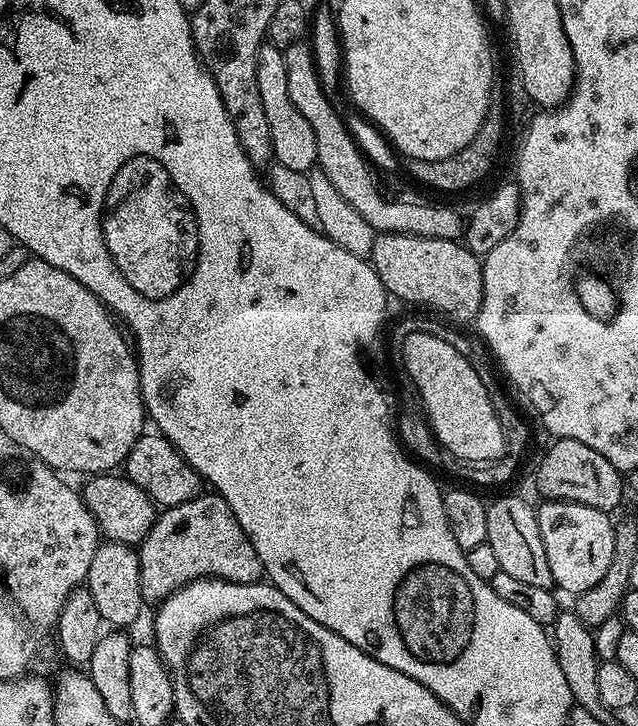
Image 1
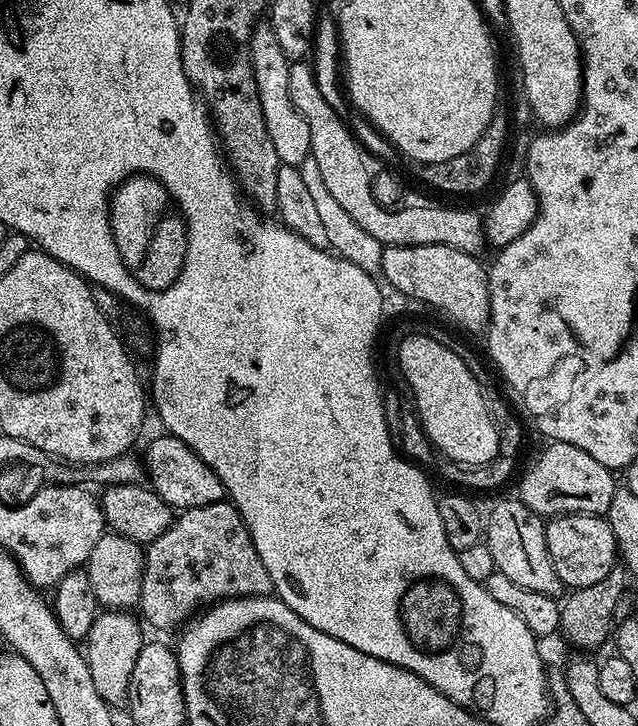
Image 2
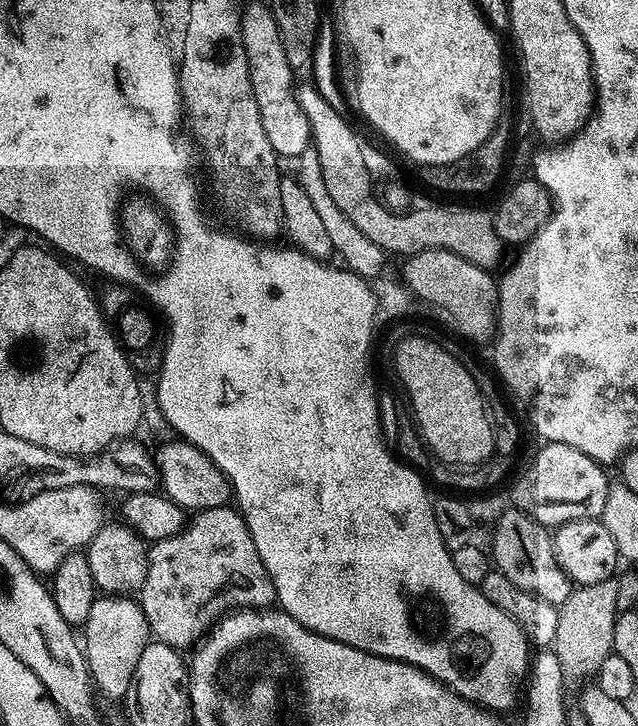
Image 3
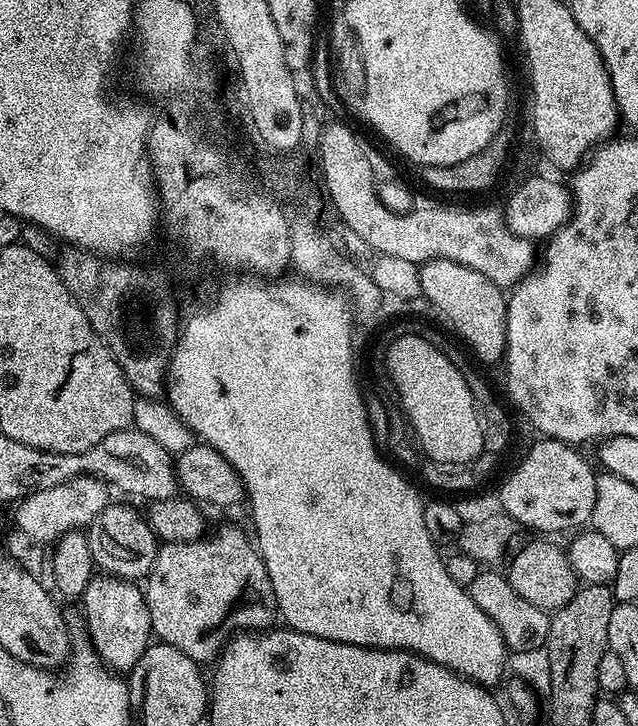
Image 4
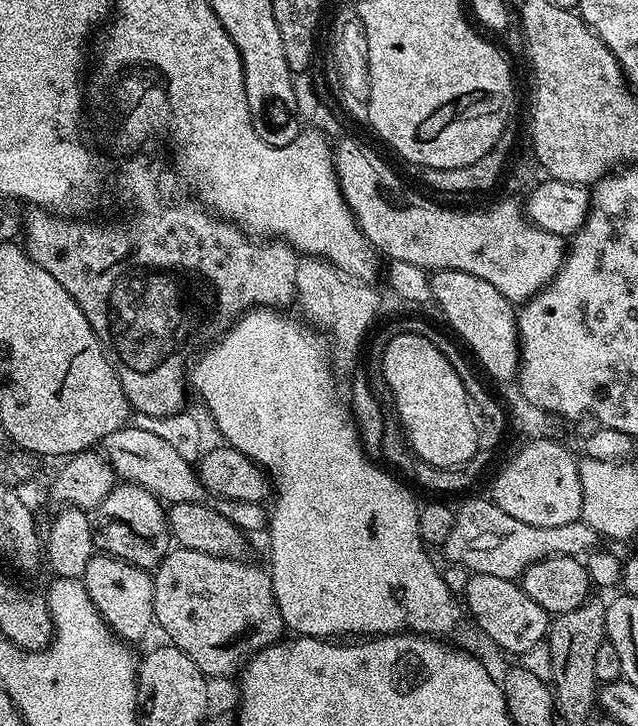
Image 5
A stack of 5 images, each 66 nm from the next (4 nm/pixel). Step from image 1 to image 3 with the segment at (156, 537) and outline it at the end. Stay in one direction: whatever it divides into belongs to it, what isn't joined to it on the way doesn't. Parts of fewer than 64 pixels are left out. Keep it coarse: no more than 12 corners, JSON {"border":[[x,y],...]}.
{"border":[[195,513],[155,541],[138,603],[191,649],[275,600],[243,516]]}

